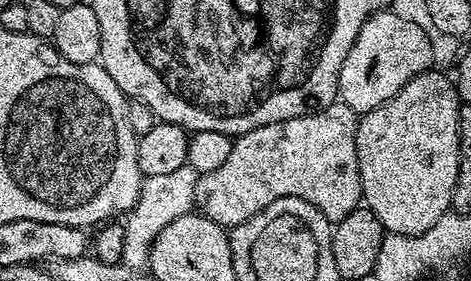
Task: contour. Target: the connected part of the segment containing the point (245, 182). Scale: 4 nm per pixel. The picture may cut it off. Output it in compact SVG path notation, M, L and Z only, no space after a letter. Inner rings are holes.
M331 104L317 112L307 112L300 118L273 122L233 139L228 160L216 172L199 174L195 185L193 205L206 218L233 228L248 221L277 198L299 198L312 204L331 224L337 224L348 212L359 209L362 197L362 177L358 167L358 118L354 110L341 104Z

